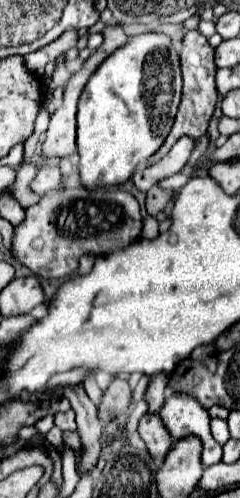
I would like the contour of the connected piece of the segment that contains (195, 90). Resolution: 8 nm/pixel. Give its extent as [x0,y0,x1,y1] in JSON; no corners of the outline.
[149,30,217,164]

